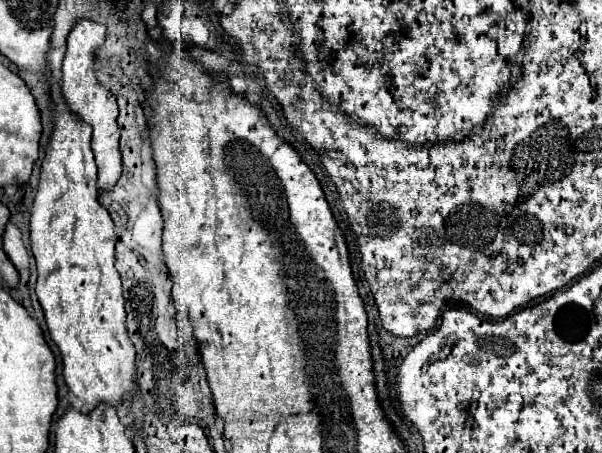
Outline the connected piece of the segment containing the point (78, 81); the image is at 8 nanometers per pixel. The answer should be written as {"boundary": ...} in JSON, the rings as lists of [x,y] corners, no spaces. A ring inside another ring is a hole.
{"boundary":[[[79,18],[75,20],[69,36],[67,36],[67,52],[63,60],[63,96],[71,110],[81,116],[87,124],[93,126],[93,154],[95,154],[95,164],[97,164],[97,184],[101,190],[109,190],[117,184],[121,176],[121,154],[119,154],[119,126],[117,126],[117,102],[115,94],[99,82],[97,78],[97,50],[105,42],[105,26]]]}

